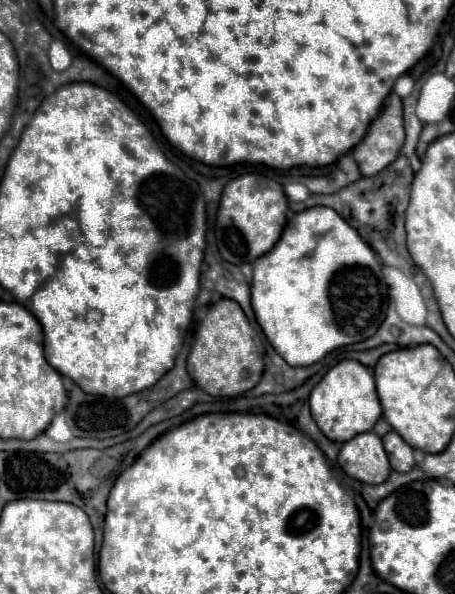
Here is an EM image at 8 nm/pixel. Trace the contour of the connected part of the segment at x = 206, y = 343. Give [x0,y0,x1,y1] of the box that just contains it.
[188,298,264,396]

